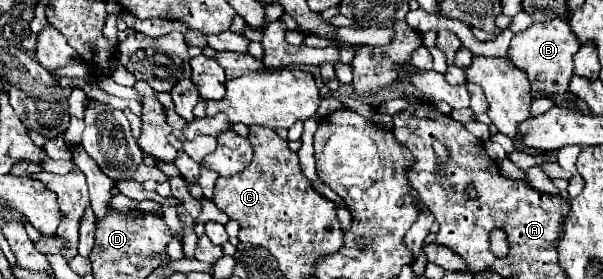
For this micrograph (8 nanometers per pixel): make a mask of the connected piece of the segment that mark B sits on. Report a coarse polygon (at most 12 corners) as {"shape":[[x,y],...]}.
{"shape":[[569,16],[515,34],[509,58],[531,98],[569,90],[579,50]]}

